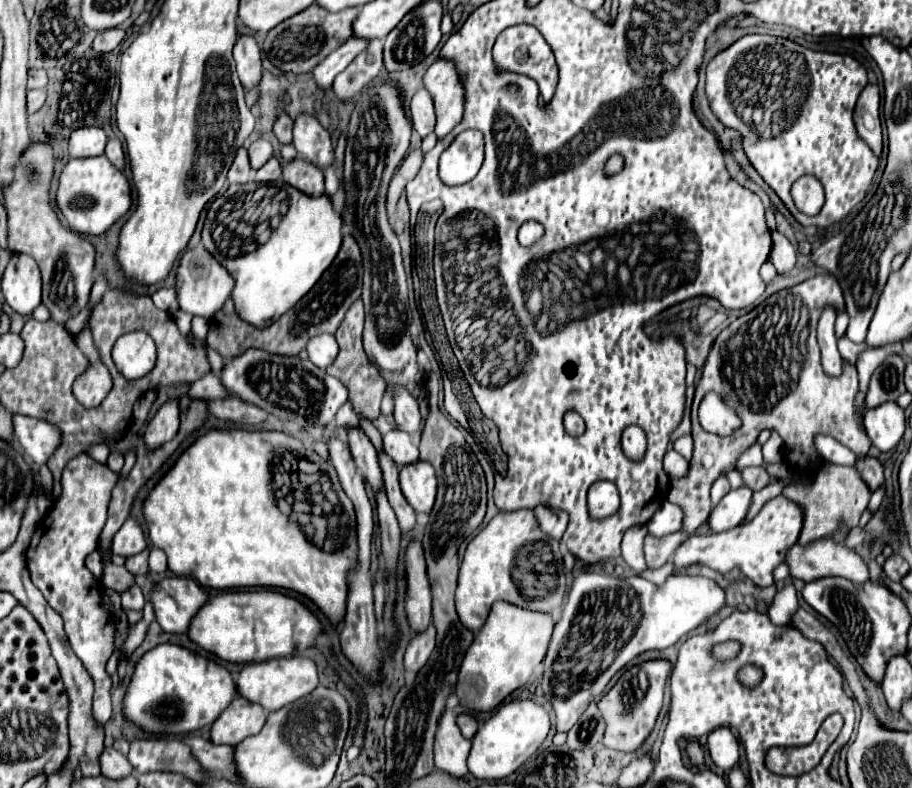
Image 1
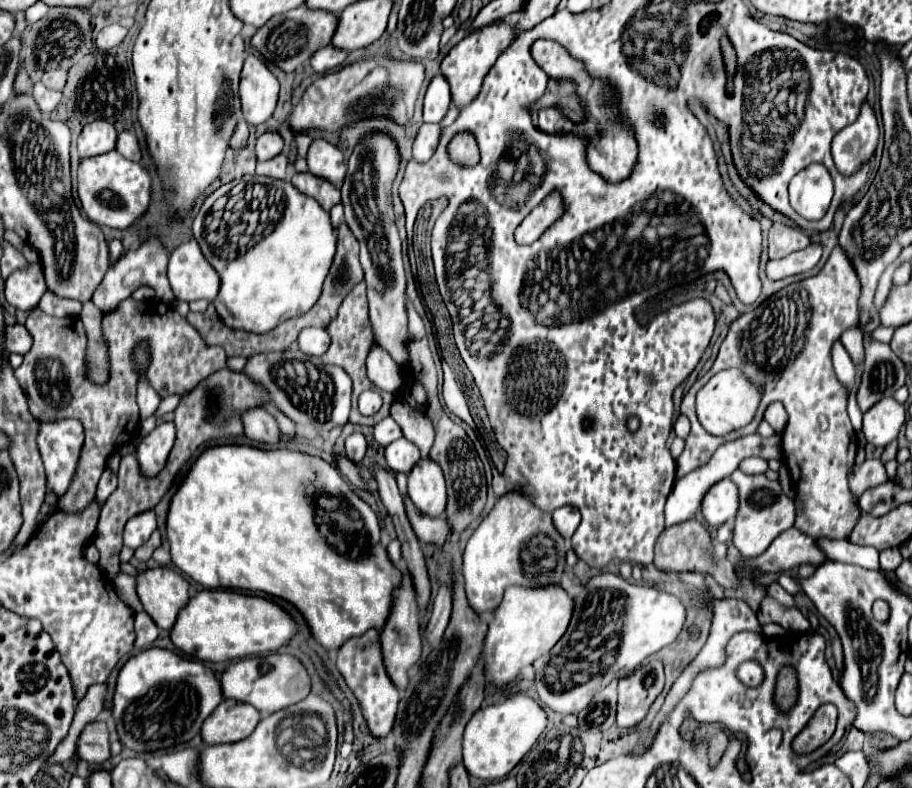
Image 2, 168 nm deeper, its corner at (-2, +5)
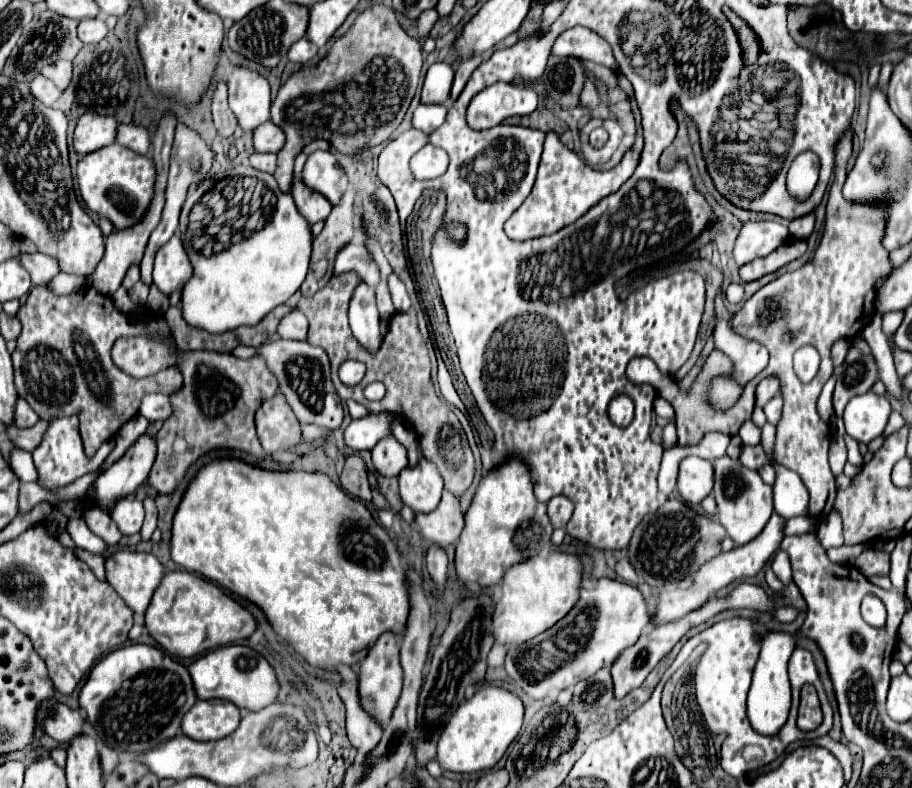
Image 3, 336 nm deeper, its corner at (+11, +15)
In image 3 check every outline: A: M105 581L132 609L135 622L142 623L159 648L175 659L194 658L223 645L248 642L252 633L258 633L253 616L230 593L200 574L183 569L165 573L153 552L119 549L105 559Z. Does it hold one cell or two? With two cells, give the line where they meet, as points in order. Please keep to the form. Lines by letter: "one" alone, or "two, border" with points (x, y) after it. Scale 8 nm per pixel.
A: two, border (165, 573), (151, 595), (145, 608), (142, 622)

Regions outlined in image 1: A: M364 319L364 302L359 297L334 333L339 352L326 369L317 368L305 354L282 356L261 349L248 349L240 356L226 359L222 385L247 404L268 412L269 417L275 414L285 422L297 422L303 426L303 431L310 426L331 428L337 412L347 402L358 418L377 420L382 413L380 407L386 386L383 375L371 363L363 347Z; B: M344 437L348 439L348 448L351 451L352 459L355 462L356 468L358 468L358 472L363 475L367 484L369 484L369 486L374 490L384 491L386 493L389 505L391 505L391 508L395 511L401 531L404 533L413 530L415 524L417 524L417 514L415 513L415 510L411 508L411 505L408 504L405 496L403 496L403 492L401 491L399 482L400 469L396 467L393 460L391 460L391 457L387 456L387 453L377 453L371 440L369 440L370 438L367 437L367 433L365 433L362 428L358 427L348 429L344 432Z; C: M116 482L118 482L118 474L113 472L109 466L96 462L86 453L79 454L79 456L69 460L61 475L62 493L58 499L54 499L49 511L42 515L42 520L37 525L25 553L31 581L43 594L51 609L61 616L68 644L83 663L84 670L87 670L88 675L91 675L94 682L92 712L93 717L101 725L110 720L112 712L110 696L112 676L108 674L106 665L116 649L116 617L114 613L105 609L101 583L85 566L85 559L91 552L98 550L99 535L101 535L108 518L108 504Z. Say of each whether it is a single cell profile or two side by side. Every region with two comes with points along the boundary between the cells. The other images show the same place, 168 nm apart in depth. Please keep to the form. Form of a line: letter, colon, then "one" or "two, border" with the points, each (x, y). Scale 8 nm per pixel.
A: two, border (326, 369), (328, 373), (336, 377), (344, 385), (347, 390), (348, 401)
B: two, border (379, 454), (377, 456), (382, 472), (384, 490)
C: one

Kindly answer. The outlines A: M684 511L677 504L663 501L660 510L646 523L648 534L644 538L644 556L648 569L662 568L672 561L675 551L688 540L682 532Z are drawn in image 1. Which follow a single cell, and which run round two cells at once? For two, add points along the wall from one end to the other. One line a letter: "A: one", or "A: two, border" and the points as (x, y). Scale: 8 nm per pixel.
A: two, border (681, 531), (677, 530), (659, 536), (648, 533)

